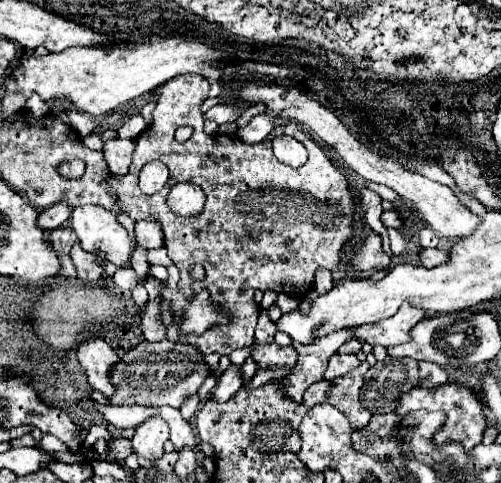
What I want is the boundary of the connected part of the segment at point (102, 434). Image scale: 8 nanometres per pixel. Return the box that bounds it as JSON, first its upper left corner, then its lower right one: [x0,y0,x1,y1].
[84,425,114,448]

